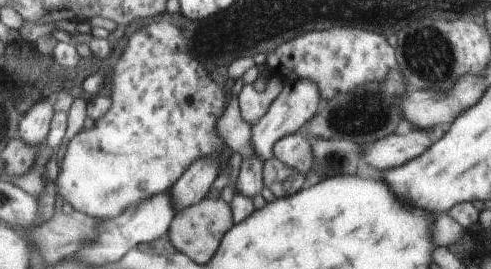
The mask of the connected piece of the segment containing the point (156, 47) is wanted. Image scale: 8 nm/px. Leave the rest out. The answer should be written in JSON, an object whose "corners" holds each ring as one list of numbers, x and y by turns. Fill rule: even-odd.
{"corners":[[165,17,129,32,127,44,114,65,109,110,67,145,56,187,64,203,98,220,110,220,128,207,167,192,193,162,215,155,219,174,228,167,232,151,218,134,216,123,228,101,237,99,236,89,229,95,225,86,218,84,201,62,187,53,188,45,181,30]]}

